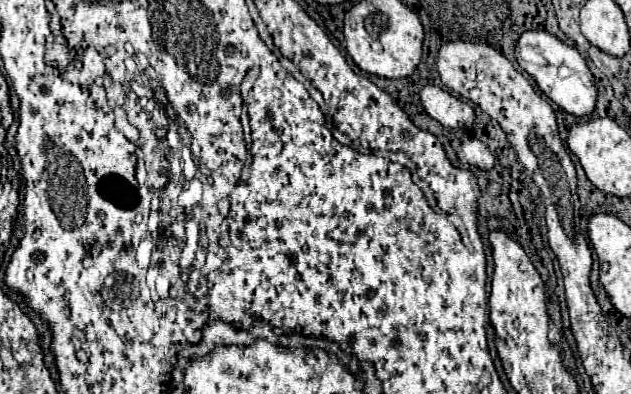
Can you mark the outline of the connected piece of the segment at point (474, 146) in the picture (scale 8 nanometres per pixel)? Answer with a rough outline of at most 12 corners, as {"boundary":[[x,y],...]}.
{"boundary":[[480,138],[456,150],[460,164],[490,172],[496,162]]}

